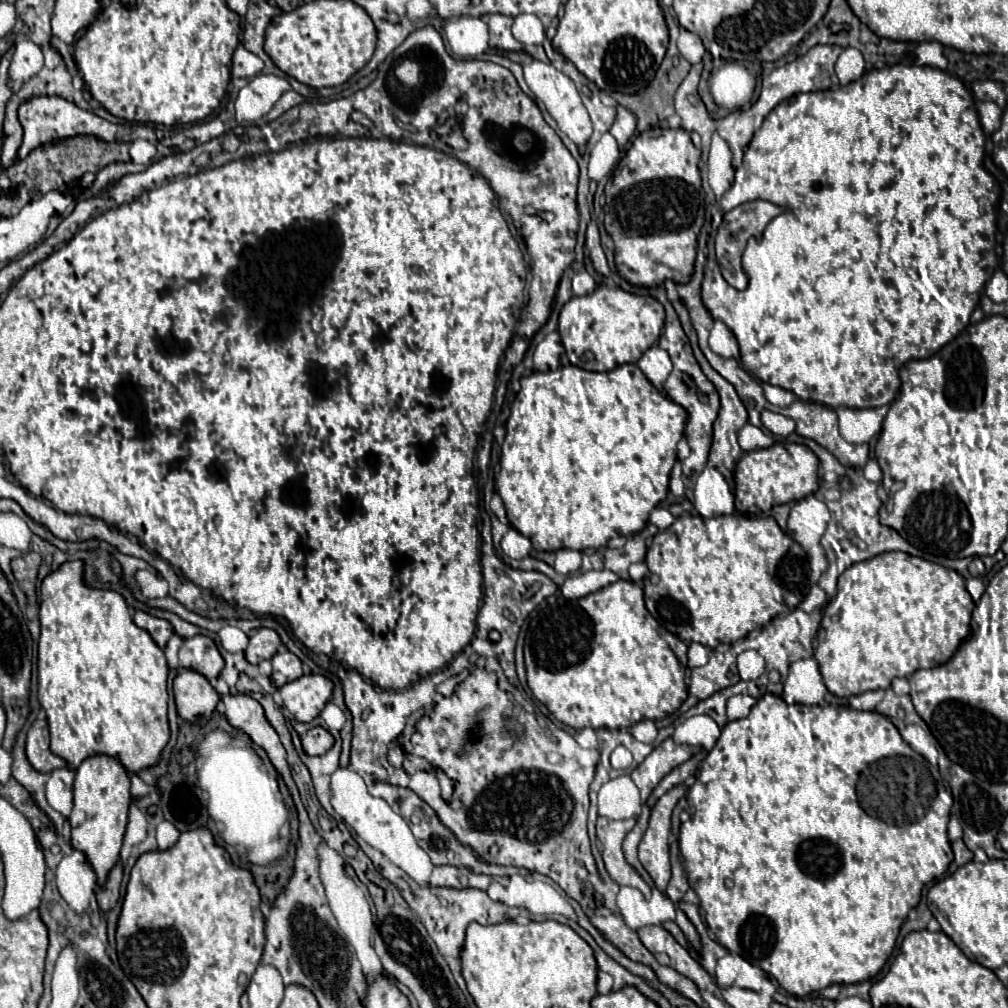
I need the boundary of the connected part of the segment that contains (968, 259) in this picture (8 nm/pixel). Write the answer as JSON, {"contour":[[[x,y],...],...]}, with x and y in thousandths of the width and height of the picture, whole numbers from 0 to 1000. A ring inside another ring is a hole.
{"contour":[[[887,63],[887,65],[879,65],[875,69],[861,69],[853,79],[841,83],[841,85],[835,85],[827,91],[802,91],[802,93],[790,93],[778,101],[774,101],[760,117],[758,117],[758,123],[754,125],[754,129],[748,133],[746,141],[742,143],[740,151],[738,151],[738,159],[736,159],[736,165],[730,169],[730,179],[726,183],[726,187],[716,194],[714,198],[714,206],[718,210],[724,210],[726,206],[738,202],[738,200],[744,200],[744,198],[762,198],[774,206],[778,206],[778,211],[768,216],[760,225],[757,230],[756,236],[751,237],[745,235],[737,250],[736,257],[738,263],[738,270],[742,272],[742,286],[740,288],[730,288],[726,286],[714,272],[714,266],[708,258],[708,254],[704,252],[702,256],[702,264],[700,264],[700,270],[698,270],[698,280],[696,280],[696,300],[698,304],[702,306],[702,310],[706,312],[708,317],[714,317],[718,319],[730,333],[732,341],[734,341],[734,353],[736,353],[736,361],[742,365],[742,369],[752,375],[754,379],[762,379],[762,381],[768,381],[768,383],[774,383],[774,385],[780,385],[780,387],[786,387],[794,397],[808,397],[808,399],[815,399],[823,405],[869,405],[869,403],[879,403],[883,401],[887,395],[889,395],[889,389],[893,385],[893,375],[891,375],[891,365],[905,357],[905,355],[921,355],[925,351],[929,351],[929,347],[933,347],[933,343],[940,341],[944,335],[948,335],[948,331],[952,331],[952,327],[956,327],[962,319],[962,313],[966,310],[966,306],[970,304],[972,300],[972,290],[976,288],[976,282],[984,276],[988,264],[990,264],[990,258],[988,258],[988,250],[986,250],[986,244],[988,244],[988,200],[990,200],[990,194],[992,194],[992,187],[988,183],[988,179],[976,169],[976,163],[974,163],[974,155],[972,151],[976,151],[976,141],[978,141],[978,135],[974,131],[974,125],[972,125],[972,117],[970,117],[970,109],[968,109],[968,101],[966,101],[966,95],[964,91],[946,75],[942,75],[940,71],[937,69],[931,69],[931,67],[925,67],[925,65],[897,65],[897,63]]]}

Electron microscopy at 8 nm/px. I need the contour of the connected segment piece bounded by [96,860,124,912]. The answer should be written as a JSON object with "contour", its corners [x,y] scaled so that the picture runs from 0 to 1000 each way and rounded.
{"contour":[[[117,853],[117,857],[109,863],[103,879],[97,879],[95,883],[95,891],[97,891],[97,899],[107,905],[115,895],[117,895],[117,883],[119,883],[119,875],[121,875],[121,865],[123,865],[123,859],[121,855]]]}

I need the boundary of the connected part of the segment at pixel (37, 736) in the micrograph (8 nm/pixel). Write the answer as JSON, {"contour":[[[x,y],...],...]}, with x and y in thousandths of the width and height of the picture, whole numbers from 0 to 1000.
{"contour":[[[36,714],[26,732],[26,748],[32,760],[40,766],[52,766],[56,762],[63,762],[65,754],[56,750],[50,744],[50,726],[48,726],[48,716],[46,714]]]}

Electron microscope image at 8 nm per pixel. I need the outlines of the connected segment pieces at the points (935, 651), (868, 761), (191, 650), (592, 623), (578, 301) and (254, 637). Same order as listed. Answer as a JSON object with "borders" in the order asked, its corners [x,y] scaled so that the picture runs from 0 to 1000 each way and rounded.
{"borders":[[[[879,548],[863,556],[841,562],[831,573],[831,591],[823,595],[815,609],[812,655],[817,679],[831,692],[861,685],[879,685],[887,673],[901,673],[913,663],[929,663],[940,657],[952,639],[962,631],[962,611],[966,595],[958,585],[956,573],[942,563],[903,552],[899,548]]],[[[760,688],[740,712],[722,716],[716,722],[716,730],[698,752],[681,794],[683,812],[675,819],[673,838],[679,849],[685,881],[688,881],[694,891],[694,901],[698,903],[706,929],[724,944],[746,954],[746,958],[754,958],[758,964],[766,966],[774,978],[788,988],[802,988],[825,976],[851,976],[867,970],[885,946],[893,919],[903,901],[909,901],[913,895],[917,877],[935,869],[944,855],[940,833],[944,788],[935,774],[923,766],[919,754],[895,734],[889,720],[873,706],[853,706],[837,700],[784,700],[768,688]]],[[[200,629],[185,633],[177,651],[179,651],[181,663],[190,663],[190,665],[202,669],[206,675],[214,673],[222,663],[222,653],[220,653],[214,637]]],[[[613,575],[611,579],[605,579],[589,589],[583,589],[579,593],[573,595],[563,595],[558,593],[556,589],[546,591],[540,595],[540,599],[536,599],[536,603],[532,605],[532,609],[526,613],[526,621],[524,621],[524,629],[522,629],[522,641],[520,641],[520,653],[522,653],[522,669],[524,669],[524,681],[530,687],[532,694],[538,696],[558,718],[577,724],[577,722],[623,722],[629,720],[635,714],[657,714],[661,710],[665,710],[667,706],[671,706],[675,702],[675,698],[679,696],[679,692],[683,690],[681,685],[681,639],[677,635],[673,635],[671,631],[667,631],[665,627],[661,627],[659,623],[655,623],[655,619],[651,617],[651,613],[647,613],[647,609],[641,605],[639,601],[639,587],[631,577],[625,575]]],[[[593,284],[587,292],[569,294],[556,310],[554,329],[563,357],[585,369],[603,369],[611,363],[633,359],[653,337],[659,324],[659,306],[647,294],[631,294],[617,286]]],[[[256,623],[254,627],[248,629],[248,639],[244,643],[244,655],[250,659],[258,659],[262,655],[268,655],[276,643],[280,641],[278,631],[274,629],[274,625],[268,623]]]]}

